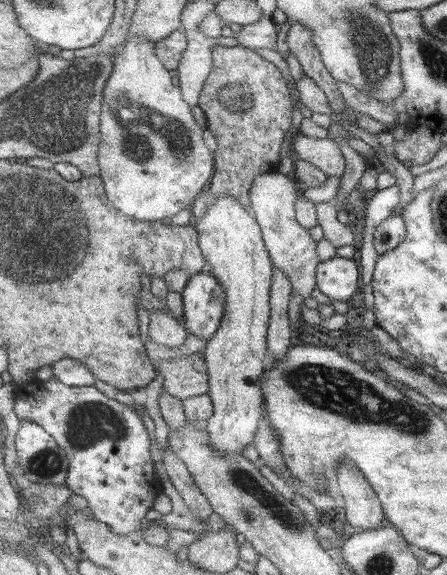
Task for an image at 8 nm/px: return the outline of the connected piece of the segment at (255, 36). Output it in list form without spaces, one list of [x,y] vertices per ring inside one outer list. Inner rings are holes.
[[[263,17],[257,24],[245,25],[239,34],[235,34],[235,39],[239,44],[252,48],[268,48],[280,52],[277,48],[278,25],[273,17]]]

